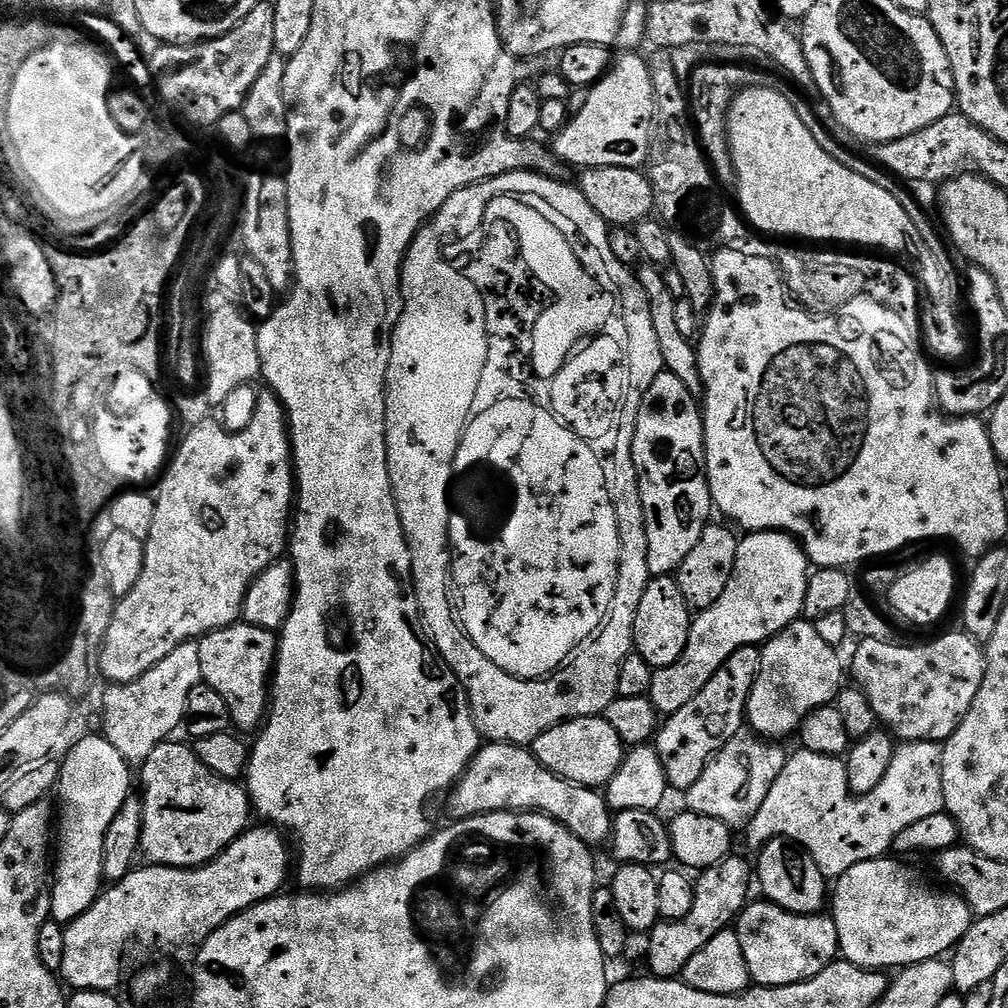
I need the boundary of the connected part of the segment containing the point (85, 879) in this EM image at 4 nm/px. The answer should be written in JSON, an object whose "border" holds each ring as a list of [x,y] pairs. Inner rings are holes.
{"border":[[[89,734],[69,747],[66,754],[60,764],[56,787],[60,808],[57,802],[56,849],[51,883],[51,917],[65,926],[85,913],[99,896],[104,882],[102,844],[106,830],[132,794],[131,765],[103,736]]]}

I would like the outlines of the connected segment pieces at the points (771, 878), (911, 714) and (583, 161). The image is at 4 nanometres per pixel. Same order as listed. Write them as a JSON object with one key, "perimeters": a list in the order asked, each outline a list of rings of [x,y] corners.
{"perimeters":[[[[777,836],[759,849],[758,856],[760,861],[755,861],[754,876],[758,888],[764,891],[763,899],[767,903],[776,904],[782,910],[799,916],[814,916],[825,911],[830,896],[829,881],[822,874],[818,862],[814,862],[814,858],[801,844]]],[[[963,630],[948,632],[929,644],[916,644],[913,648],[903,648],[903,643],[878,642],[877,640],[860,640],[856,653],[850,660],[850,676],[855,687],[866,694],[870,706],[874,710],[877,721],[885,729],[894,733],[900,742],[913,740],[931,740],[943,742],[949,740],[958,730],[962,718],[972,709],[974,698],[978,698],[978,690],[982,686],[982,678],[986,674],[988,658],[981,641],[975,640]]],[[[632,50],[625,51],[621,55],[624,57],[621,60],[619,57],[602,79],[583,93],[584,101],[581,102],[580,109],[577,112],[575,109],[569,115],[564,129],[555,133],[553,140],[556,141],[550,144],[550,148],[565,165],[573,164],[576,170],[609,168],[610,166],[643,169],[649,163],[657,114],[654,82],[650,78],[649,61],[636,55],[640,54]]]]}

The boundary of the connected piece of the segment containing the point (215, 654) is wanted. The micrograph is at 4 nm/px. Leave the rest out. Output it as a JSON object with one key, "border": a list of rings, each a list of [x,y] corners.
{"border":[[[237,622],[217,632],[209,632],[198,641],[198,662],[202,662],[202,681],[218,694],[232,715],[232,723],[241,733],[255,733],[263,725],[270,703],[270,677],[276,662],[276,632]]]}

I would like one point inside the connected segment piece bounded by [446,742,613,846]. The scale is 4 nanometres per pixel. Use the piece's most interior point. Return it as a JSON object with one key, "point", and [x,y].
{"point":[502,777]}

